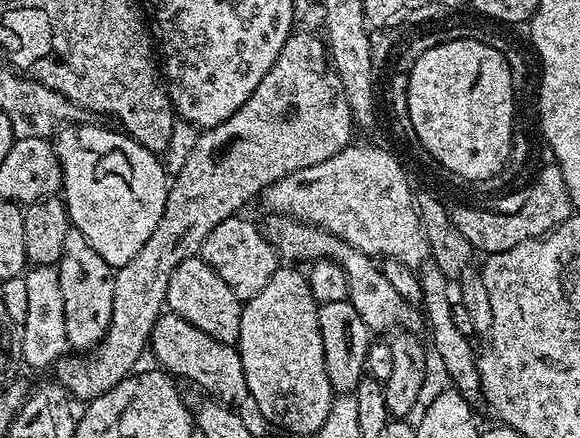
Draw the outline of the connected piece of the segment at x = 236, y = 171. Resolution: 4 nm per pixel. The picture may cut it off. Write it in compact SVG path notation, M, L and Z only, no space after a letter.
M301 30L291 32L276 62L272 62L272 70L260 78L260 86L252 90L248 102L244 102L244 106L240 106L232 118L220 122L220 126L205 129L199 135L184 166L180 166L180 170L173 173L169 181L164 214L160 222L156 222L156 230L150 232L148 242L140 246L140 251L132 258L132 262L121 265L113 273L112 322L106 336L85 359L78 354L67 354L56 365L57 383L67 389L75 401L89 402L96 399L100 394L112 390L112 386L119 384L139 367L138 359L141 358L142 351L147 351L152 330L166 308L168 278L172 278L172 270L176 270L180 262L199 255L204 246L204 238L208 238L208 234L212 234L220 222L241 213L241 208L257 192L258 195L265 193L269 184L275 184L293 172L298 173L301 168L328 162L328 158L340 154L340 150L351 147L353 140L350 139L356 134L353 115L344 94L344 86L327 60L328 49L321 35L318 37L314 32Z

